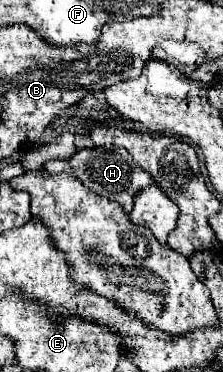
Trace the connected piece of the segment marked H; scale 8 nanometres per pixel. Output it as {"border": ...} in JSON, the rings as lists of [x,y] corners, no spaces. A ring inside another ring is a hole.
{"border":[[[117,146],[83,148],[73,158],[69,158],[69,160],[51,160],[43,168],[47,172],[51,172],[51,174],[67,172],[67,174],[79,178],[81,182],[85,182],[87,186],[91,186],[91,190],[97,190],[97,194],[105,194],[107,198],[117,200],[125,208],[125,212],[133,210],[137,192],[153,184],[153,178],[133,162],[133,158],[129,156],[129,152],[123,150],[123,148],[117,148]]]}

